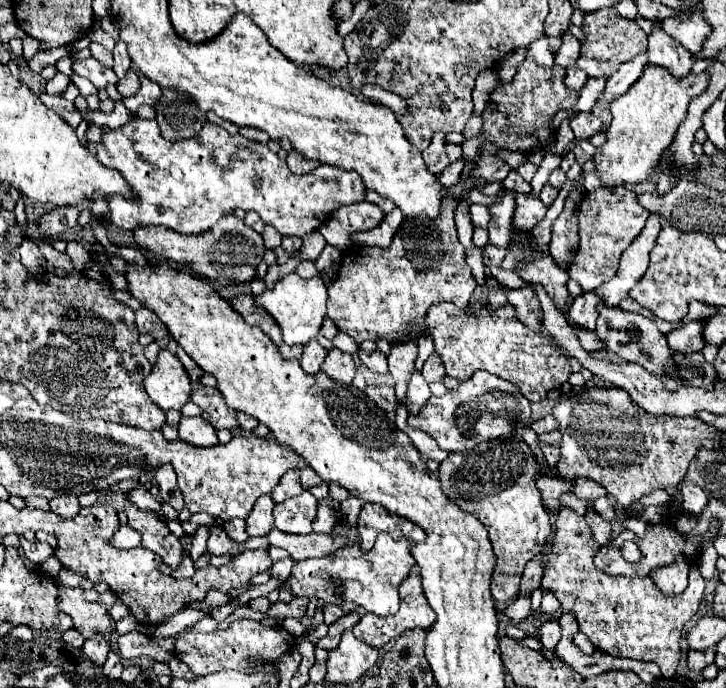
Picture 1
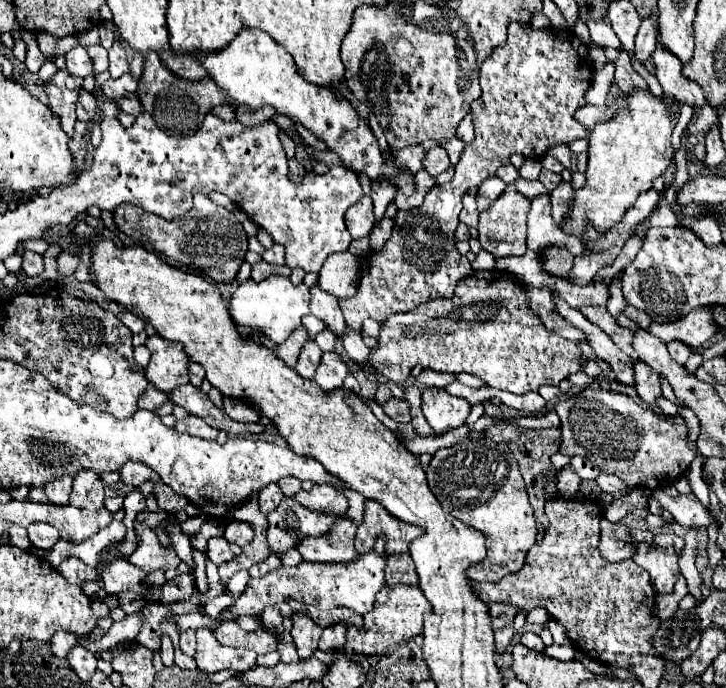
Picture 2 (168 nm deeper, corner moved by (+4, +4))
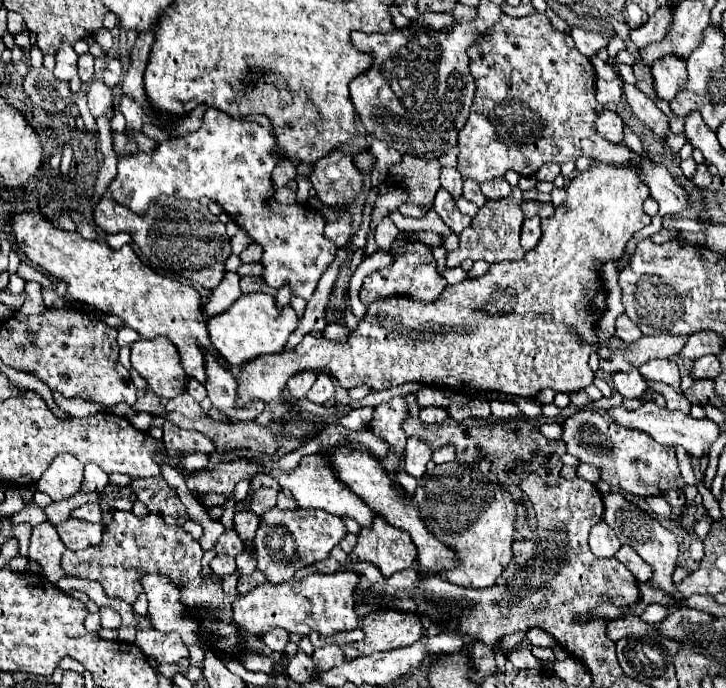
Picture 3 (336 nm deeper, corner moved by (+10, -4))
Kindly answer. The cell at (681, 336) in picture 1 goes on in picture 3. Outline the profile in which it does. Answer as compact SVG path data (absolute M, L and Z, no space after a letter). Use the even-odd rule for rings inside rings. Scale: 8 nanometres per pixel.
M657 359L657 361L647 361L645 365L641 365L639 367L639 373L641 373L641 377L645 379L645 381L661 381L661 383L667 383L667 385L671 385L673 389L677 389L679 391L679 369L677 369L677 365L673 363L673 361L661 361L661 359Z

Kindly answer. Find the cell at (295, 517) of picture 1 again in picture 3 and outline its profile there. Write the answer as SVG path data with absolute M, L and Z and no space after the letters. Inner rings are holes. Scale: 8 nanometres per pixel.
M269 509L259 517L259 529L253 539L253 545L259 555L257 569L265 575L265 579L271 585L289 583L293 581L297 569L323 561L329 555L329 551L341 543L345 535L347 527L343 519L337 515L313 509L293 509L293 511Z

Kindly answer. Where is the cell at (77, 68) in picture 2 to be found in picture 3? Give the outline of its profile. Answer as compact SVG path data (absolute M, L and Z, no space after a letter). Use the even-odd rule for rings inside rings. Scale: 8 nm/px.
M69 41L61 43L61 49L57 49L55 53L55 77L59 81L69 81L71 77L77 75L77 53L73 49L73 45L69 45Z

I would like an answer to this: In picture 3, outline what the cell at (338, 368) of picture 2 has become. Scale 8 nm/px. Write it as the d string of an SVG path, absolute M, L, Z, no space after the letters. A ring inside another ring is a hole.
M319 373L315 385L307 393L307 399L313 401L313 403L323 405L323 403L327 403L333 397L333 393L335 393L335 387L333 387L331 377L327 373Z

